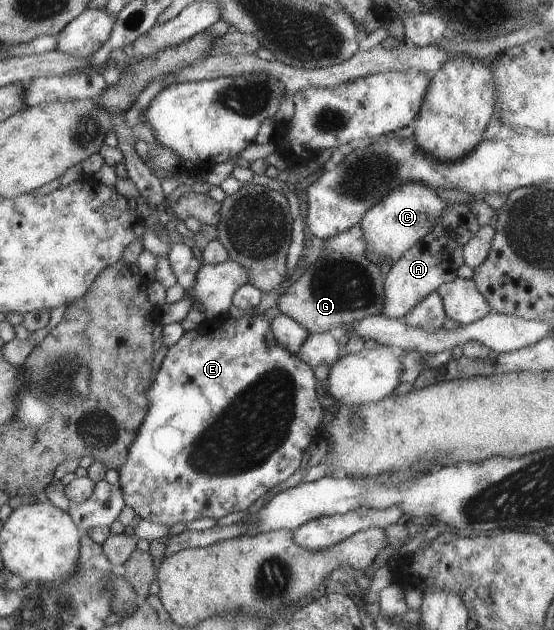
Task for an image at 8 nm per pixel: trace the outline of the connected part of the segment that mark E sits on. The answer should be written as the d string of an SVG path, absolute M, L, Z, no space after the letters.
M245 313L238 319L233 319L229 315L221 315L218 318L208 315L197 327L184 331L179 341L168 347L161 365L145 393L147 413L127 449L125 463L117 469L117 486L123 494L125 506L131 507L137 517L149 521L149 523L170 526L175 523L185 524L201 517L217 520L229 513L243 511L277 483L285 481L289 475L295 473L299 469L303 452L310 442L315 443L322 439L321 425L325 416L317 395L315 395L317 393L315 391L316 381L313 370L311 370L312 367L305 365L297 354L289 353L275 341L275 337L272 335L271 319L267 319L265 315L252 316L250 313Z

